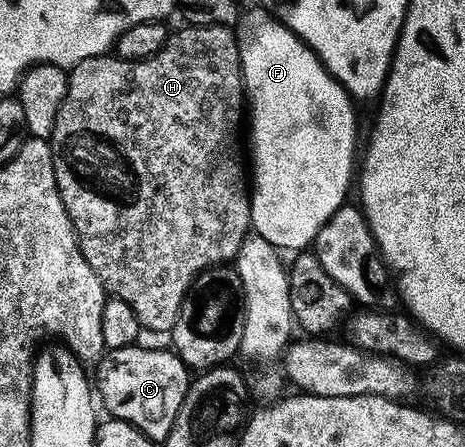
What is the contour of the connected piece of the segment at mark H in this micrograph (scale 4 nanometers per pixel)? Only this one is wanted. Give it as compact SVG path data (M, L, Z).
M183 25L180 31L172 30L168 34L165 45L153 57L142 59L141 61L125 61L120 59L114 53L106 55L94 55L85 61L81 61L76 67L70 68L67 77L67 92L65 93L65 101L61 101L61 109L57 113L57 125L53 125L53 133L49 140L51 144L51 152L55 160L53 161L53 169L57 177L57 189L61 193L61 201L65 205L65 209L71 218L71 224L75 226L75 235L79 238L79 248L85 257L85 261L89 261L89 269L93 269L93 273L97 273L97 277L103 283L103 289L108 296L125 301L125 305L129 305L129 309L133 309L133 313L137 313L137 321L140 328L151 331L170 332L174 327L179 310L183 304L183 300L187 297L187 292L191 290L195 278L201 272L206 271L208 267L218 267L226 264L228 261L234 260L239 254L243 239L252 230L251 226L251 191L249 190L249 175L243 172L243 163L245 167L245 159L239 156L239 122L245 119L245 88L243 85L243 66L241 65L241 53L239 52L239 40L236 32L229 27L221 25L201 25L200 27L192 27Z

